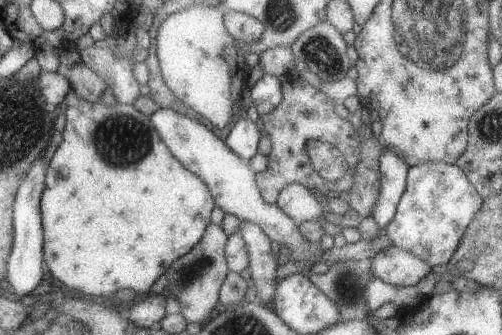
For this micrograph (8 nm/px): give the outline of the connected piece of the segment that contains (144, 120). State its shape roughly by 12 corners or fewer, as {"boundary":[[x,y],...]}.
{"boundary":[[65,97],[46,278],[110,303],[214,201],[131,104]]}

